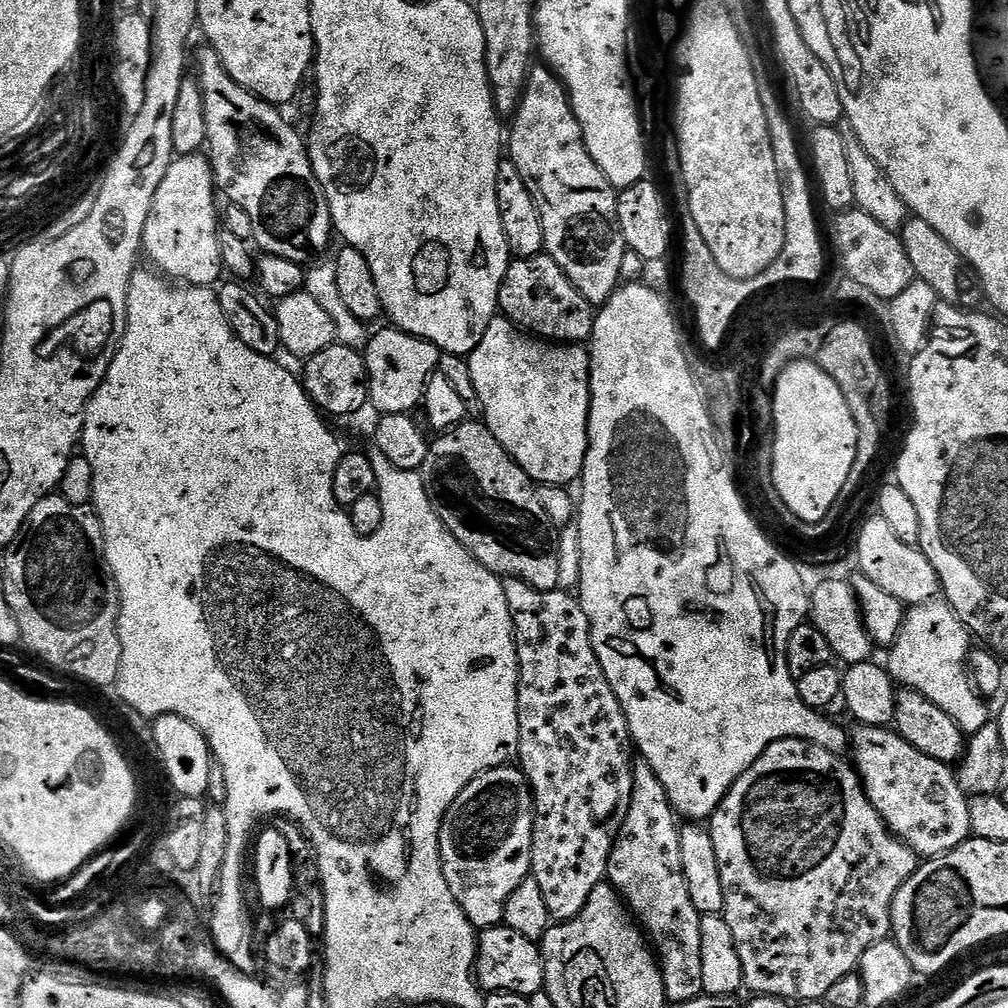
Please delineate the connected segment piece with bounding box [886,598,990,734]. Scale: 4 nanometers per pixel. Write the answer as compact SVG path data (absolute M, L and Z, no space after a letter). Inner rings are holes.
M937 598L907 609L904 625L887 653L886 667L893 681L930 698L934 706L946 710L966 734L982 730L990 723L989 701L976 690L969 671L969 653L974 637L947 600Z

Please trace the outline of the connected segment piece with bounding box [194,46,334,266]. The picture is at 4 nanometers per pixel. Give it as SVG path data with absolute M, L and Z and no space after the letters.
M204 46L204 49L200 53L195 53L194 56L194 68L200 71L200 76L198 75L198 83L202 94L204 95L204 109L206 110L206 134L208 139L206 141L206 155L212 165L212 174L216 178L217 189L221 193L224 192L228 195L228 200L232 204L237 204L242 211L248 215L248 224L252 227L251 239L254 241L256 239L255 247L259 249L261 253L267 254L269 256L277 256L278 258L286 258L290 262L301 266L311 265L313 262L319 261L321 257L325 255L324 252L328 248L328 243L334 240L334 229L332 226L332 215L330 214L330 206L326 202L326 194L322 190L322 186L318 182L318 178L314 174L314 166L310 162L308 157L308 146L303 135L300 136L291 128L290 125L284 121L284 116L279 107L267 104L262 98L258 98L250 90L246 90L242 86L238 86L238 82L234 82L228 76L227 70L222 66L222 62L218 58L218 54L211 46Z

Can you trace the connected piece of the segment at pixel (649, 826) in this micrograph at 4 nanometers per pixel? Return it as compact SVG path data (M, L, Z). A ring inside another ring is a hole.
M640 762L633 767L632 801L626 814L626 822L622 822L620 832L616 836L614 846L608 859L607 883L620 893L628 905L633 917L646 933L651 947L654 949L662 974L664 993L668 1004L679 1006L682 1002L690 1002L702 995L702 930L700 929L701 912L690 902L690 890L686 886L686 874L682 870L682 846L680 845L681 825L676 824L678 813L668 803L668 795L658 782L658 774L652 767Z

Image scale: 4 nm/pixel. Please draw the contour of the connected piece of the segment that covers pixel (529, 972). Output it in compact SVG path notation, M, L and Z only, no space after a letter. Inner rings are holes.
M503 926L485 928L479 933L476 946L474 979L485 993L513 992L519 996L533 996L544 988L544 958L539 943L522 938L518 930Z

